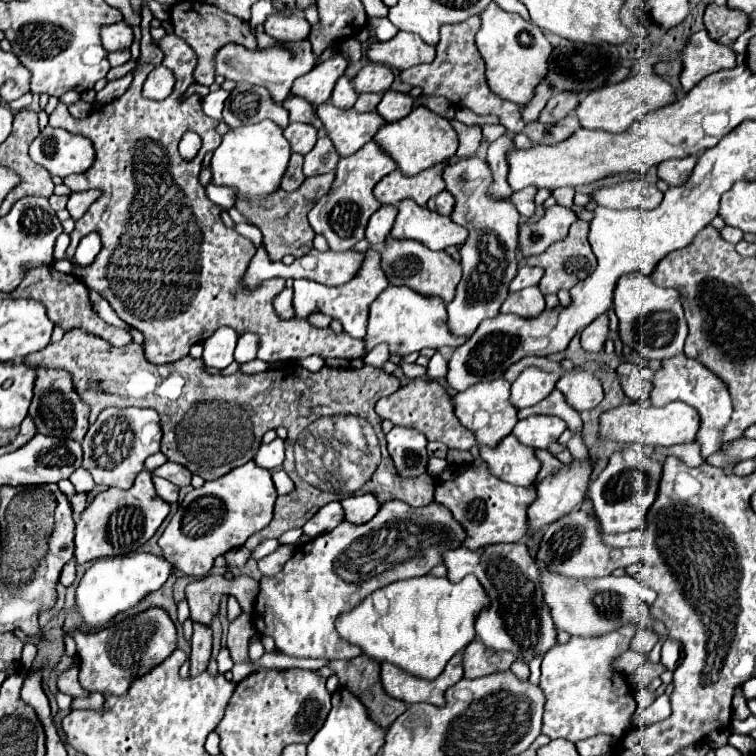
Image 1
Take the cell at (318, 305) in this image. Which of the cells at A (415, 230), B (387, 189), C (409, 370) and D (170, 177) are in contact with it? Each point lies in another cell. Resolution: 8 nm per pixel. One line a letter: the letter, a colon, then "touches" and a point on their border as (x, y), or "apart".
A: apart
B: apart
C: apart
D: touches (351, 335)

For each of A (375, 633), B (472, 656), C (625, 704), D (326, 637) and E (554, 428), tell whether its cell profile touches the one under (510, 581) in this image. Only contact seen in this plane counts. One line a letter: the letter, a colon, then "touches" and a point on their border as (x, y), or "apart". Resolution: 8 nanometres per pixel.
A: touches (485, 591)
B: touches (496, 649)
C: touches (549, 649)
D: touches (449, 550)
E: apart

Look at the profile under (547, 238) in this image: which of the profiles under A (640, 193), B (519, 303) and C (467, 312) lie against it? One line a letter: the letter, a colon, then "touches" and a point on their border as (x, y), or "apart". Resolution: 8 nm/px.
A: apart
B: apart
C: touches (517, 241)

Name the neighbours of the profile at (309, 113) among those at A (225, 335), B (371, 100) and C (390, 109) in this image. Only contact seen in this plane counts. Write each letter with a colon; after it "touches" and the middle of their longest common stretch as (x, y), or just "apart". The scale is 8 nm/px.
A: apart
B: apart
C: apart

